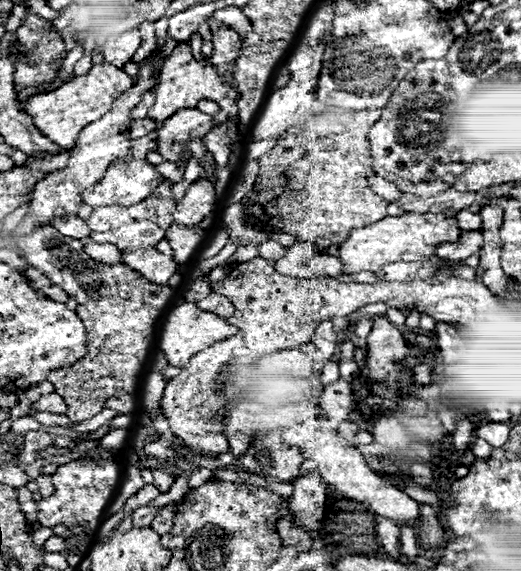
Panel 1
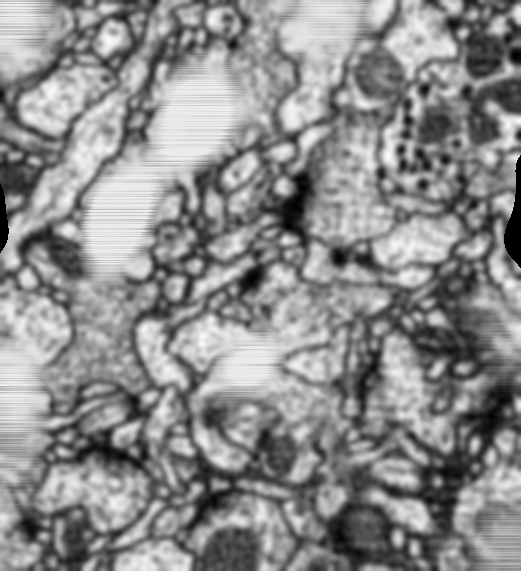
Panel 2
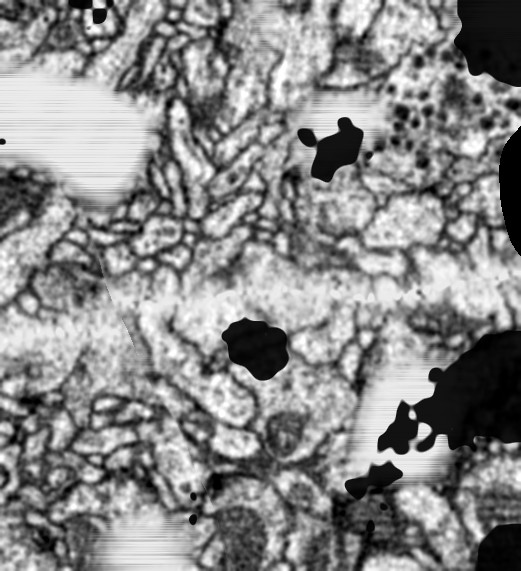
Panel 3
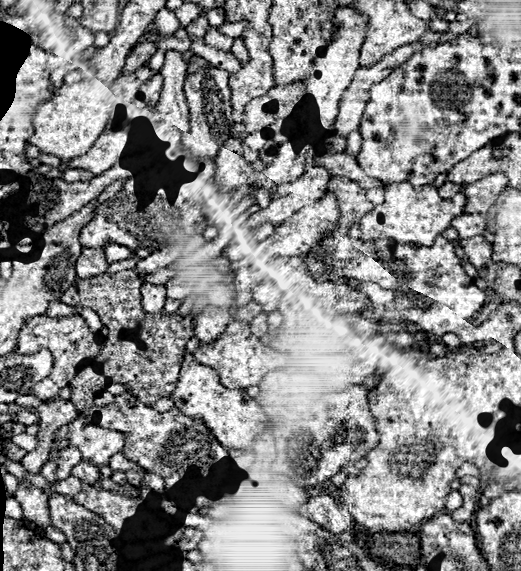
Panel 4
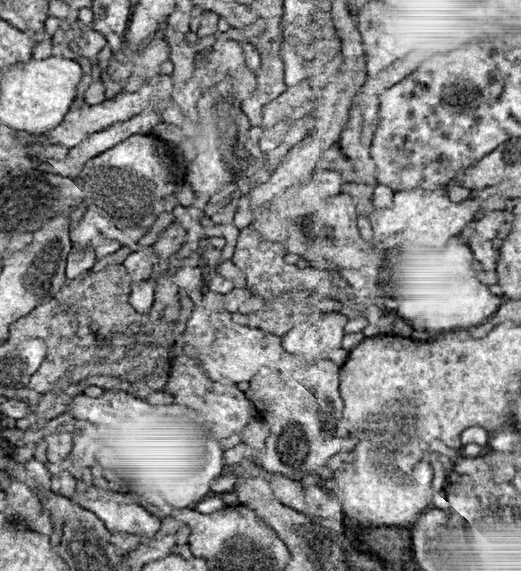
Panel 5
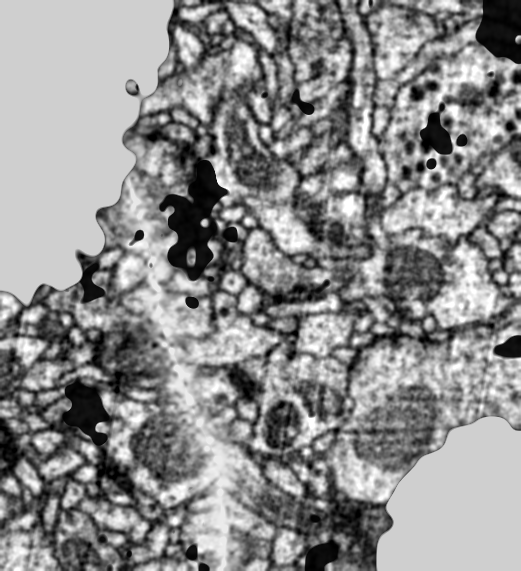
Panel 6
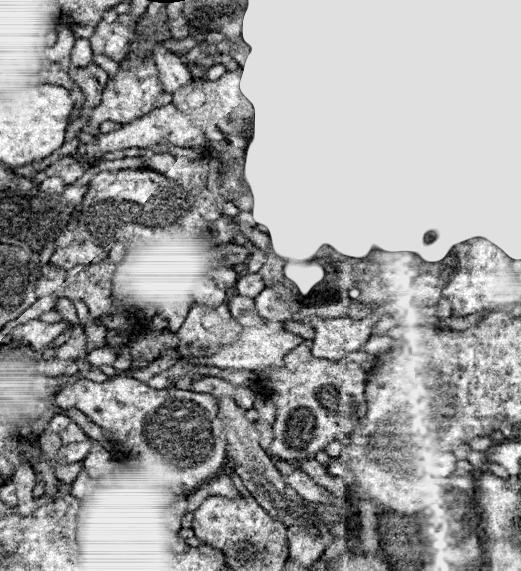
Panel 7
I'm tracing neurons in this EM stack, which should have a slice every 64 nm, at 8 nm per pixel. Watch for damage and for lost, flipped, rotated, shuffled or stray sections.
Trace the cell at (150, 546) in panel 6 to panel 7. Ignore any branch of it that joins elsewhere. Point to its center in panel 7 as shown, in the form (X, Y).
(173, 515)

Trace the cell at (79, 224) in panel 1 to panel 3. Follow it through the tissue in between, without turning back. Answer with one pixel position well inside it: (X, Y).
(65, 251)

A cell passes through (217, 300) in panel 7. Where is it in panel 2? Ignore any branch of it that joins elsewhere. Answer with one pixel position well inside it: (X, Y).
(193, 267)

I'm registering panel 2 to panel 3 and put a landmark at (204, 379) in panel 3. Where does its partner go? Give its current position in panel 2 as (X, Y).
(202, 396)

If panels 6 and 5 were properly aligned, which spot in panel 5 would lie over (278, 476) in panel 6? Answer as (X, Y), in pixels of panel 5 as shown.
(290, 494)

